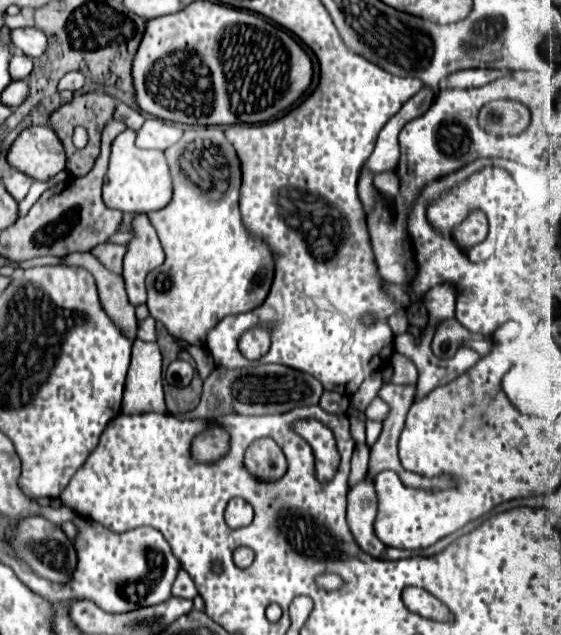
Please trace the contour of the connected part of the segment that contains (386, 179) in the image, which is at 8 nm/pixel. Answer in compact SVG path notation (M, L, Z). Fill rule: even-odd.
M378 173L378 175L374 177L374 185L376 185L376 189L378 189L380 193L384 193L384 195L388 195L388 197L396 195L398 189L400 189L400 181L398 181L396 173Z

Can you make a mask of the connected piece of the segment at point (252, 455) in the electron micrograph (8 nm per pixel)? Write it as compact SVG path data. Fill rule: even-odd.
M256 439L246 449L244 461L258 481L278 481L286 473L286 457L274 439Z

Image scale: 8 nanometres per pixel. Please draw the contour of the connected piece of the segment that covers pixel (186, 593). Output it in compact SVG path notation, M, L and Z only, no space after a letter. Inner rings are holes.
M180 569L178 575L176 575L176 581L172 585L172 595L184 597L184 599L194 599L198 595L194 581L190 579L190 575L184 569Z

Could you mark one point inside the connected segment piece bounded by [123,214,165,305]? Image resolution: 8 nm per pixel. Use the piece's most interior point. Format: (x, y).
(144, 251)

